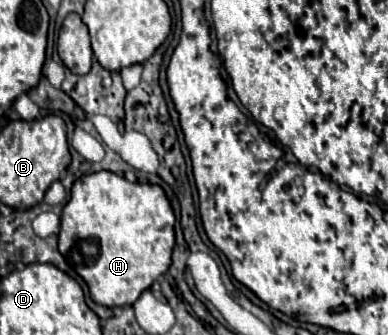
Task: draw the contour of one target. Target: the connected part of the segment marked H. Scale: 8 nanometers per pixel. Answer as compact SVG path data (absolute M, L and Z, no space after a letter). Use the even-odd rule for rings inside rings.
M107 170L85 174L75 180L71 198L61 212L59 252L75 268L75 272L87 282L91 298L107 308L131 306L143 290L147 290L171 264L171 252L175 246L175 214L167 200L167 194L157 184L129 182L123 176Z

